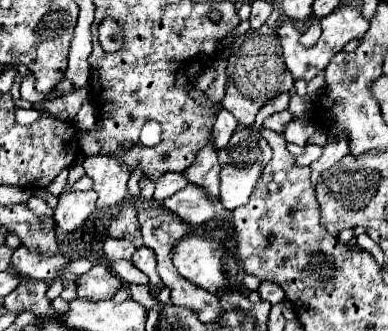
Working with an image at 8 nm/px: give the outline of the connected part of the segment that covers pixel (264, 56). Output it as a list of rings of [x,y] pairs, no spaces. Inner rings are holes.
[[[263,23],[259,29],[249,29],[233,41],[233,49],[227,65],[227,85],[223,109],[227,109],[241,125],[251,127],[259,109],[275,95],[289,91],[293,87],[293,77],[283,65],[283,53],[279,45],[279,35]]]

